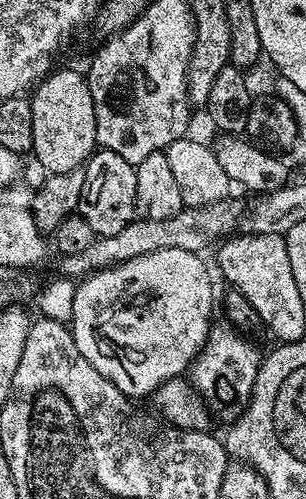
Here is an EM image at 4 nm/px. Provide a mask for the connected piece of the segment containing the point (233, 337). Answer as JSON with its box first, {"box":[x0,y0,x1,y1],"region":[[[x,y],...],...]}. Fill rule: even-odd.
{"box":[190,321,262,420],"region":[[[217,321],[190,367],[190,381],[200,397],[215,413],[217,410],[222,417],[232,420],[239,418],[247,406],[262,361],[262,354],[256,351],[255,344],[247,342],[240,334],[243,333],[227,321]]]}

